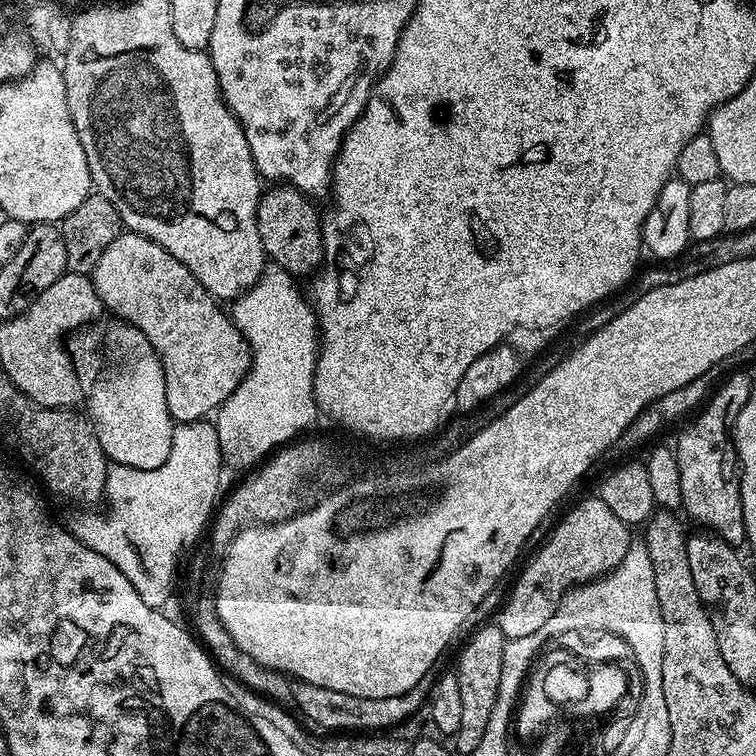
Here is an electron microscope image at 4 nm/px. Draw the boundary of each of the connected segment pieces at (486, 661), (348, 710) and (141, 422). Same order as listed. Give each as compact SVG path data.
M488 622L477 627L475 631L476 633L469 638L468 645L461 650L460 661L454 665L458 690L462 694L462 723L458 726L454 737L455 751L460 754L478 750L478 742L482 742L482 734L486 734L486 725L490 723L494 702L498 702L498 686L502 682L504 669L502 658L506 641L499 626Z
M297 679L292 684L292 704L300 707L299 715L305 721L313 720L321 724L324 730L343 730L348 734L380 734L392 730L395 724L403 722L407 716L425 707L429 694L432 693L433 681L424 679L418 686L410 686L406 694L394 694L394 698L354 698L354 694L342 694L326 686L314 686L310 682Z
M112 322L109 328L100 328L96 336L100 341L92 344L74 364L78 388L84 391L88 399L87 419L102 446L105 456L112 464L130 466L138 470L154 470L170 458L172 449L172 429L174 421L166 402L166 378L164 367L146 334L132 324Z

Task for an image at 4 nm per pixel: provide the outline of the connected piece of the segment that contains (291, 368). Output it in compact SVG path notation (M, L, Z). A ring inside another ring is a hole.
M271 262L265 263L262 274L258 278L258 282L254 282L254 286L250 286L250 290L246 290L237 296L230 304L230 315L232 323L236 325L236 329L244 335L244 340L248 343L248 349L252 351L252 365L248 367L248 373L242 378L242 382L234 390L234 394L230 394L230 398L226 398L226 402L221 404L214 416L216 433L220 439L220 450L225 461L228 460L236 468L251 469L253 466L259 465L269 454L276 451L277 448L295 441L297 437L304 432L318 417L318 409L316 407L316 395L314 394L314 374L316 373L316 360L320 356L320 322L316 319L316 309L312 307L309 297L304 296L296 289L297 281L286 270L282 270L282 266Z

